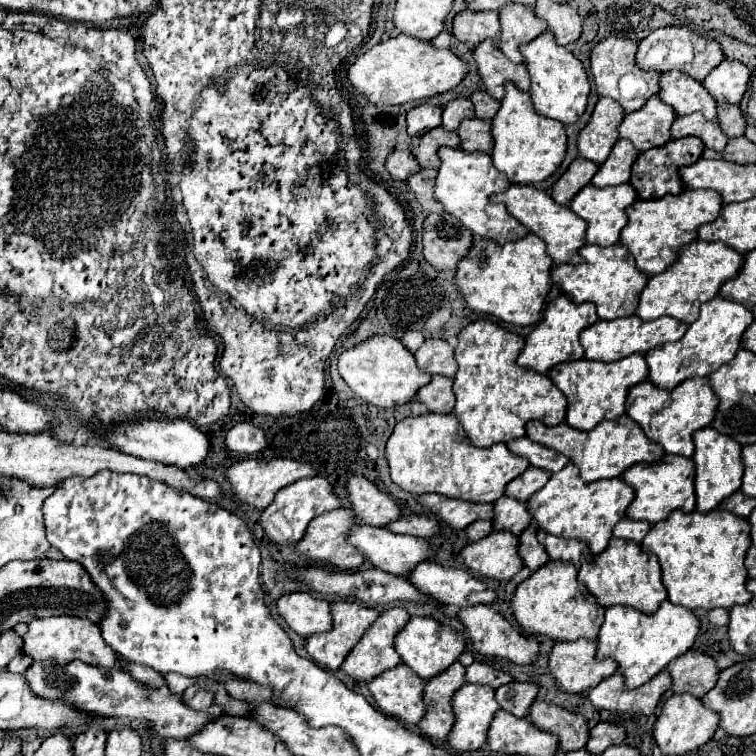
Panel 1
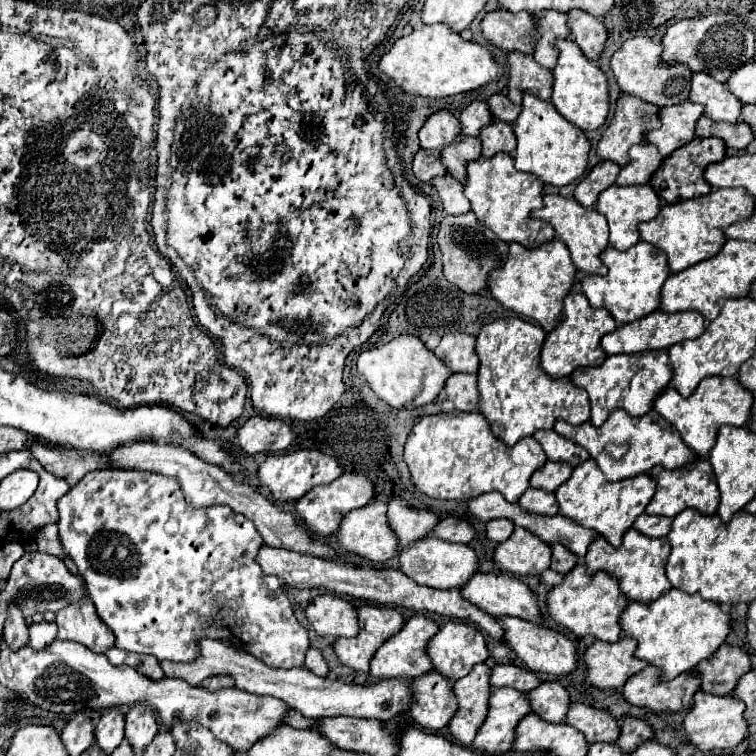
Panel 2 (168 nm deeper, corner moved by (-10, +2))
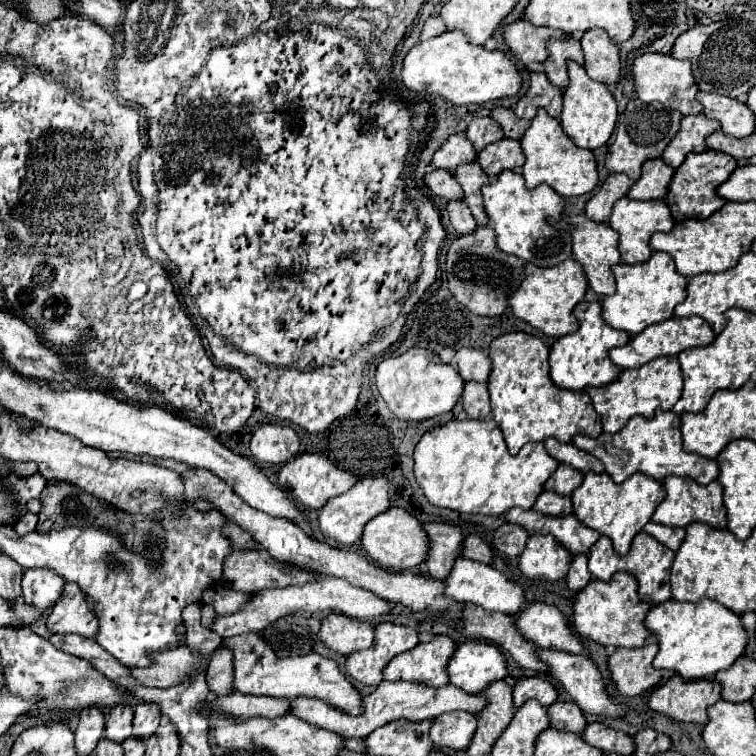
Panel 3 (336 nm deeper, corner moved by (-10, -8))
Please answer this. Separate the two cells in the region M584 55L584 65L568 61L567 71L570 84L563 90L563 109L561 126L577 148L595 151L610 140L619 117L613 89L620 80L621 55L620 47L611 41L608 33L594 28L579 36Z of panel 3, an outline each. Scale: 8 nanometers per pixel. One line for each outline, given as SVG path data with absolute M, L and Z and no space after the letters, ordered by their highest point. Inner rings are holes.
M594 28L579 36L584 55L584 68L590 78L613 90L620 80L620 47L611 41L608 33Z
M568 61L567 71L570 84L563 90L563 109L561 126L577 148L587 148L595 151L610 140L619 117L613 91L606 84L597 82L588 76L584 65L579 62Z

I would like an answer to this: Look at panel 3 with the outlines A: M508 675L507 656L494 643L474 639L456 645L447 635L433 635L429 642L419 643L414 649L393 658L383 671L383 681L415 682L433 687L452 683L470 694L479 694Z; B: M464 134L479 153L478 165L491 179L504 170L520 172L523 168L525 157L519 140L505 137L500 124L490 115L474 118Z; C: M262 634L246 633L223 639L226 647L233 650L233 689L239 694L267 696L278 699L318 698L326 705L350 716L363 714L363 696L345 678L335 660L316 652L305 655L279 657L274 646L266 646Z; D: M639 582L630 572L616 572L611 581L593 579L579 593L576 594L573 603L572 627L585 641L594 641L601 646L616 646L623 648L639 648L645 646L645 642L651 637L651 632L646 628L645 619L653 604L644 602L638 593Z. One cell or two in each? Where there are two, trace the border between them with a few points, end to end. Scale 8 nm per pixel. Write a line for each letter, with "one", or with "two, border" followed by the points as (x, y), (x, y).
A: two, border (457, 645), (446, 667), (450, 682)
B: two, border (504, 137), (489, 143), (478, 152)
C: one
D: one

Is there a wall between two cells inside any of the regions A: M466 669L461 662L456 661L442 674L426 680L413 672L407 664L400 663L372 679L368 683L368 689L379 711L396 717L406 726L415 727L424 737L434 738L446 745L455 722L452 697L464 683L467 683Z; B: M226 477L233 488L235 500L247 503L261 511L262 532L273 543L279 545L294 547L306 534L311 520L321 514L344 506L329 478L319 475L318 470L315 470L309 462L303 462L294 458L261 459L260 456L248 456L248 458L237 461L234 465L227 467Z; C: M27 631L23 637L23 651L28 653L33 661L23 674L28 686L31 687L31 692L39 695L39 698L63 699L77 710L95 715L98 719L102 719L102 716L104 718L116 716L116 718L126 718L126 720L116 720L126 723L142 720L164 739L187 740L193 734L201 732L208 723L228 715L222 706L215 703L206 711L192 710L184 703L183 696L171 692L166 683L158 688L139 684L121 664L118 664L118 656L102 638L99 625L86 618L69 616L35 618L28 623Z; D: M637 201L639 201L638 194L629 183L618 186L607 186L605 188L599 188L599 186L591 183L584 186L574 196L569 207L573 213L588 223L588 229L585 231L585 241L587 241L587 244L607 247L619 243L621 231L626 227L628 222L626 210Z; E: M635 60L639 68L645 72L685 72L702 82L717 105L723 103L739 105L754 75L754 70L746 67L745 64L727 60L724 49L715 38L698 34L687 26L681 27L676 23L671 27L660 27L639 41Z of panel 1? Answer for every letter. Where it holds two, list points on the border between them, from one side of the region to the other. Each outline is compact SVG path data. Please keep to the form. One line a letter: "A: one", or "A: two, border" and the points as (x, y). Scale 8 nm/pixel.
A: two, border (426, 680), (423, 690), (423, 702), (426, 706), (426, 712), (415, 727)
B: two, border (318, 475), (301, 478), (285, 485), (275, 495), (273, 500), (260, 510)
C: two, border (33, 661), (53, 659), (62, 664), (80, 659), (88, 664), (103, 667), (117, 664)
D: one
E: two, border (726, 59), (720, 61), (705, 76), (702, 82)

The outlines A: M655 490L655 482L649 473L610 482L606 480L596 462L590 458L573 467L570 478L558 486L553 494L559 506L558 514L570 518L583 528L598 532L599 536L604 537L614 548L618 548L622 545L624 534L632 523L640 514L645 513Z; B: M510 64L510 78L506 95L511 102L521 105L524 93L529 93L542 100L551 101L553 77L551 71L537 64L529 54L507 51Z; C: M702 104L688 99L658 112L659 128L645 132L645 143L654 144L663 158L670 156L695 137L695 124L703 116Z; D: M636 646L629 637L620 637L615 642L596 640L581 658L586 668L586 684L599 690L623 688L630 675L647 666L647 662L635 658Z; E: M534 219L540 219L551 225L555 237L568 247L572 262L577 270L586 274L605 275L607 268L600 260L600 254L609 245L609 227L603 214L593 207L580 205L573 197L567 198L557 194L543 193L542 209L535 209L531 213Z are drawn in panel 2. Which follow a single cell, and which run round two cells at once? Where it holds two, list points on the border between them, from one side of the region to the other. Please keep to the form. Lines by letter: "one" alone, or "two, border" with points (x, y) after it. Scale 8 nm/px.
A: one
B: one
C: one
D: one
E: one

